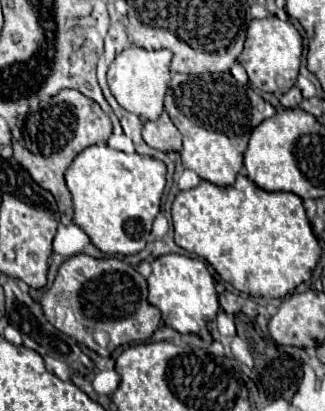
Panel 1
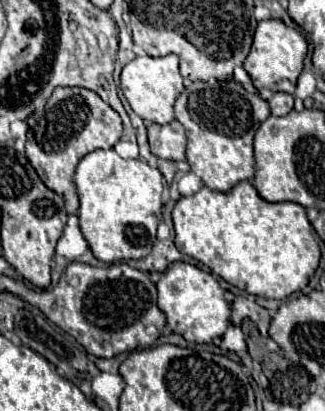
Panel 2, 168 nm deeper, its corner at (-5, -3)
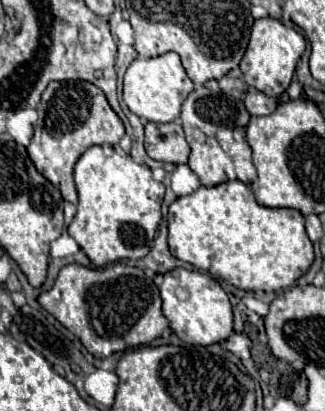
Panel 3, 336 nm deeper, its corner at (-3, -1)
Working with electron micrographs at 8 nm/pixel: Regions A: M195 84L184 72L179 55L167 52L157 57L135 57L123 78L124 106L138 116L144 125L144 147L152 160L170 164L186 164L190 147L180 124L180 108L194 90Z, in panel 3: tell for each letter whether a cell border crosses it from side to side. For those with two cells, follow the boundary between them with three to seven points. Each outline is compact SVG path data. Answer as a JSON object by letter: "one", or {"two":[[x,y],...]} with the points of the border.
{"A":{"two":[[178,120],[161,123],[154,121],[143,122]]}}

